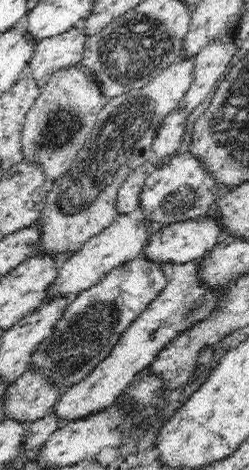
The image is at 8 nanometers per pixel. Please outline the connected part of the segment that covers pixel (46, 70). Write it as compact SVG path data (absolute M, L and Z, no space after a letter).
M80 24L63 34L42 38L37 41L35 56L21 76L35 77L42 87L53 72L81 63L87 38L85 27Z

